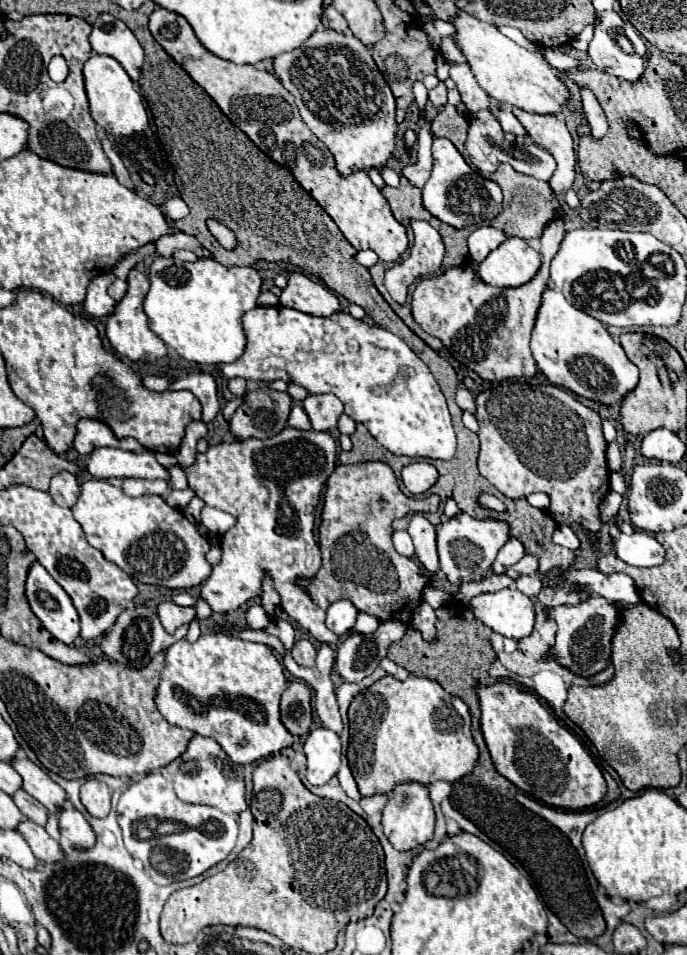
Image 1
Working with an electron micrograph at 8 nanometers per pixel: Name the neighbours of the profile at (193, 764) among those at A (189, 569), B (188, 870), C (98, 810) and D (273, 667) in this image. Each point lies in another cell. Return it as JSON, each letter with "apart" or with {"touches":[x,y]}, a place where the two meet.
{"A":"apart","B":{"touches":[192,802]},"C":"apart","D":{"touches":[220,748]}}

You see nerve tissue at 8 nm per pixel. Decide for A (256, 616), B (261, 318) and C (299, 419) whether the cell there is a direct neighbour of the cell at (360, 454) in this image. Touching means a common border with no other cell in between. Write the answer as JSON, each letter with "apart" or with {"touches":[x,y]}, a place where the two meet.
{"A":"apart","B":{"touches":[376,439]},"C":"apart"}

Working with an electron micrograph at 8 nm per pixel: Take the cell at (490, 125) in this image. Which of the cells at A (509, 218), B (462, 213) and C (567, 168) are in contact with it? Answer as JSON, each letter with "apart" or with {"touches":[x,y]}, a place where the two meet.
{"A":{"touches":[520,172]},"B":{"touches":[473,166]},"C":{"touches":[548,152]}}

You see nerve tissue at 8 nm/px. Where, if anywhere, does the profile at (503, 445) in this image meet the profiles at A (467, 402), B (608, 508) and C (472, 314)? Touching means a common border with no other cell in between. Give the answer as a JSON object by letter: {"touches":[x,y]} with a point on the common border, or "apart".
{"A":{"touches":[475,403]},"B":{"touches":[600,507]},"C":{"touches":[509,380]}}

